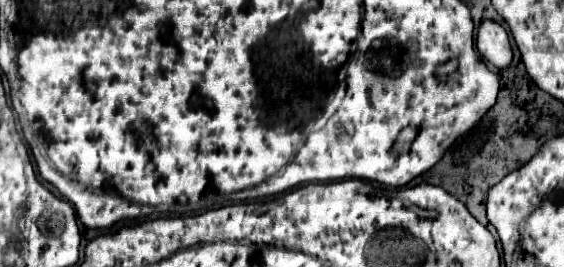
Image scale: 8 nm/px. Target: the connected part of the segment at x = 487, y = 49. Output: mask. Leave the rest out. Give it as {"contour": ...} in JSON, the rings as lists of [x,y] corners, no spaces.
{"contour":[[[482,20],[478,34],[476,34],[476,46],[480,54],[496,68],[506,68],[512,60],[512,48],[508,42],[508,34],[494,20]]]}

